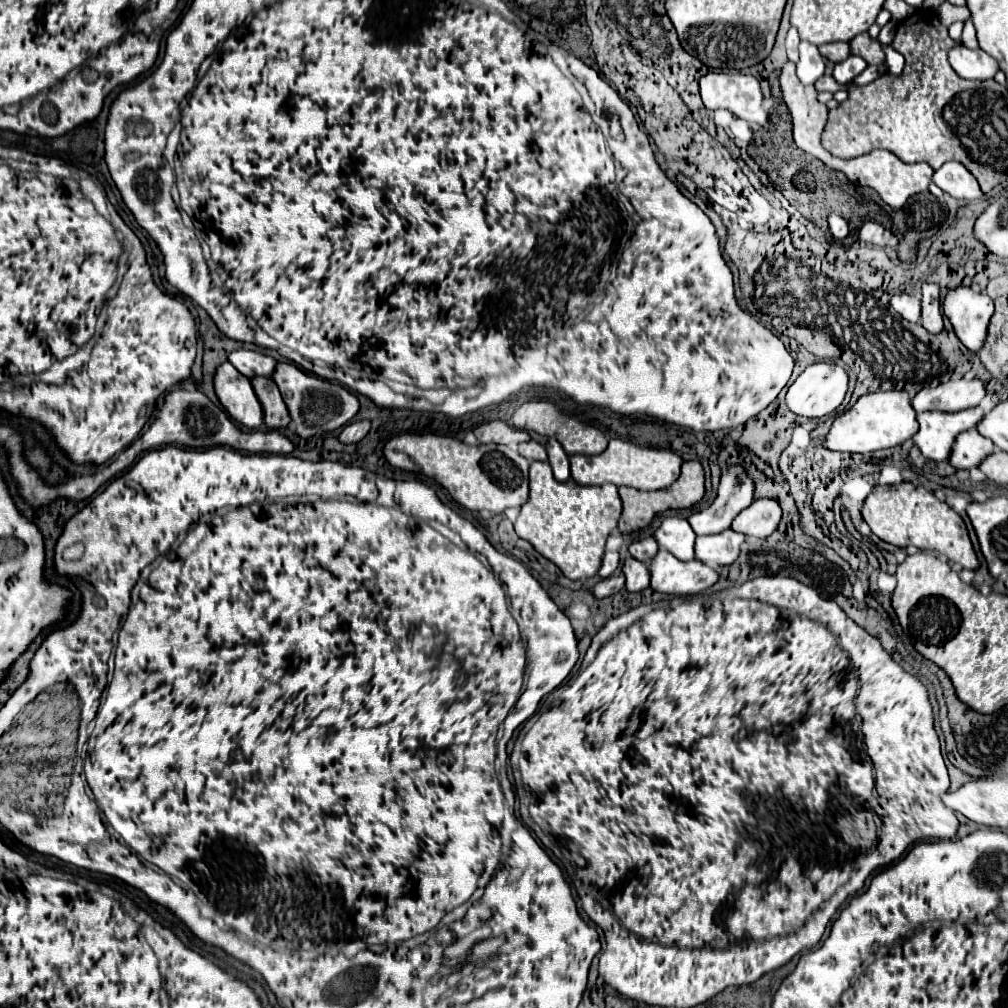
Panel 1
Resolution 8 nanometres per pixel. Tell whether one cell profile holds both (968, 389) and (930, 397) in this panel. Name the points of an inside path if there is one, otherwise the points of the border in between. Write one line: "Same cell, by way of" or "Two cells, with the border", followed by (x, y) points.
Same cell, by way of (949, 390)

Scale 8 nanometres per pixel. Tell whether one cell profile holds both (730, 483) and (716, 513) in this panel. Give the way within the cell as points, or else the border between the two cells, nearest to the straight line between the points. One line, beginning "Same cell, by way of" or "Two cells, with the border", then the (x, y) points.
Same cell, by way of (719, 508)

